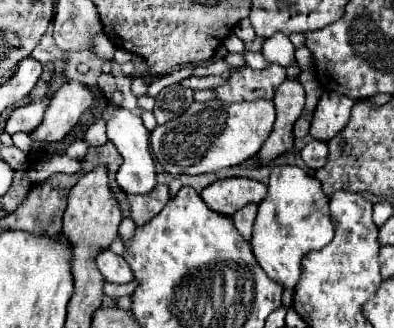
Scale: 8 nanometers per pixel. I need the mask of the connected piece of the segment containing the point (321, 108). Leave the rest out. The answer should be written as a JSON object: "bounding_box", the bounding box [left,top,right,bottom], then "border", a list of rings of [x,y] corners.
{"bounding_box":[310,93,354,141],"border":[[[324,93],[312,119],[310,135],[318,141],[330,141],[344,129],[344,123],[350,119],[354,99],[346,99],[340,93]]]}

